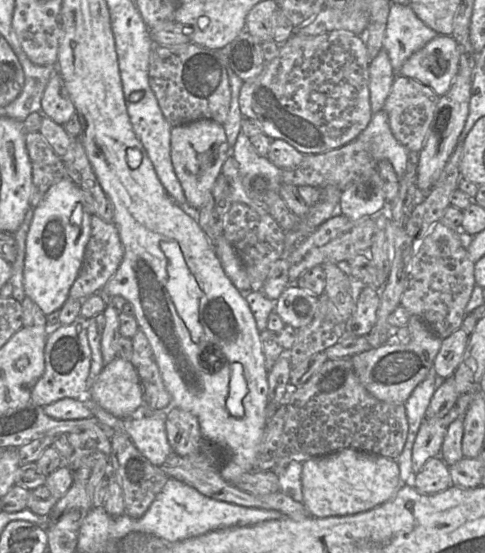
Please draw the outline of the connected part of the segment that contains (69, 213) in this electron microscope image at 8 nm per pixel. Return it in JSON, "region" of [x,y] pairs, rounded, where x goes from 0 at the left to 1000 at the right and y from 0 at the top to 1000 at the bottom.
{"region":[[[140,320],[109,333],[82,367],[68,376],[68,392],[54,430],[54,459],[47,486],[52,533],[66,541],[93,570],[128,557],[142,526],[169,483],[175,450],[188,423],[188,389],[169,369],[165,338]]]}

